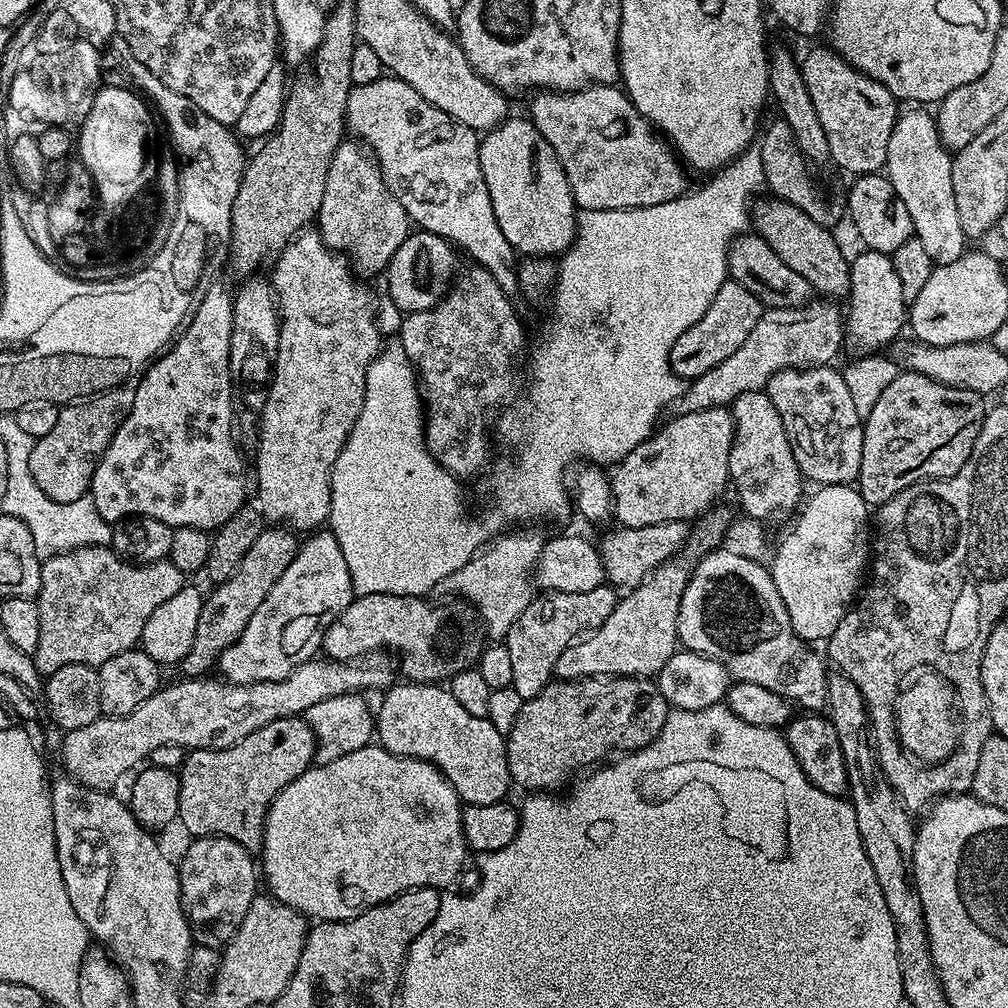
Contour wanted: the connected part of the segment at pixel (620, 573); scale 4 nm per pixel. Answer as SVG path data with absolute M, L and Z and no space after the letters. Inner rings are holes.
M685 521L658 522L654 526L613 527L613 532L598 540L600 557L604 559L604 574L612 586L635 586L660 565L672 560L687 544L690 528Z

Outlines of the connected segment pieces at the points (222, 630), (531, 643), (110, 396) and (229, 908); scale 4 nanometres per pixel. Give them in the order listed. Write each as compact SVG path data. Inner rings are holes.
M284 526L265 527L264 532L258 534L254 546L250 546L250 550L246 550L246 558L242 558L238 570L234 570L234 574L230 574L228 580L219 581L213 587L216 589L204 596L202 614L198 614L198 630L194 634L194 646L190 646L190 652L178 665L179 671L184 671L181 673L185 677L203 677L209 673L206 671L217 665L221 654L231 644L238 642L242 630L246 630L246 622L250 622L250 618L254 618L254 610L258 610L258 606L262 606L262 602L265 600L266 594L270 594L274 582L278 582L278 578L282 578L282 570L286 570L286 566L290 566L290 562L294 562L294 554L298 547L296 536L295 531Z
M607 583L599 584L594 590L585 592L545 591L540 595L533 598L530 606L522 610L522 614L518 614L506 637L510 663L514 670L512 688L518 690L524 700L538 695L550 683L562 650L571 648L585 630L602 626L602 622L610 618L618 599L617 589Z
M129 382L119 388L112 388L108 392L102 393L101 396L87 396L84 400L77 400L61 407L58 422L50 429L50 434L46 434L36 441L34 450L30 454L30 474L34 478L38 490L42 490L42 494L46 494L54 502L63 504L69 504L78 498L89 495L96 464L110 446L118 426L122 426L122 422L132 413L135 393L136 384Z
M197 836L178 860L180 901L188 916L196 944L219 949L238 930L250 902L258 894L258 864L253 853L225 836Z

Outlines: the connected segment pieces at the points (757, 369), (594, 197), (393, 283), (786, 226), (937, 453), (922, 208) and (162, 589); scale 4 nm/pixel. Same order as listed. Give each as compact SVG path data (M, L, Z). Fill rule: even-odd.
M809 302L801 308L770 308L763 312L750 334L746 334L746 342L726 358L714 370L702 374L698 379L691 381L690 387L678 401L680 412L693 412L703 408L719 408L731 405L742 394L747 392L759 392L767 389L768 379L778 374L784 368L806 368L809 366L828 366L833 363L832 359L840 352L840 343L843 345L846 340L846 328L842 323L842 312L835 308L835 303L816 304Z
M589 84L578 92L540 90L533 96L531 122L558 154L577 209L658 206L689 191L689 173L671 143L654 131L619 87Z
M409 231L402 246L394 250L394 258L390 258L386 269L388 296L400 314L430 310L444 299L454 280L452 271L456 268L456 256L452 251L453 245L438 234Z
M770 198L752 212L752 224L782 262L796 274L810 282L815 293L839 300L847 297L850 288L851 263L844 256L837 240L827 225L815 222L805 211L779 198Z
M897 371L894 382L890 382L890 386L882 390L878 402L874 402L874 410L870 410L870 414L863 417L864 441L858 487L865 502L870 506L879 506L917 480L958 474L958 470L962 470L962 466L970 458L974 442L982 430L982 422L986 415L984 400L985 397L981 393L969 388L955 388L926 374Z
M908 106L897 115L894 130L890 134L890 143L886 145L886 162L883 171L888 181L894 186L898 198L906 202L906 210L910 210L910 222L915 239L922 242L926 254L930 254L933 265L958 262L958 258L966 251L966 237L962 230L962 218L958 218L958 206L954 203L954 178L952 177L952 156L940 140L940 131L936 125L936 117L927 107Z
M111 547L76 548L72 552L63 552L47 557L40 565L40 594L36 600L38 622L42 622L42 631L34 653L36 668L41 677L47 678L54 670L62 666L85 664L99 669L110 658L123 652L131 652L139 645L142 626L146 618L171 598L178 590L186 587L186 576L169 559L153 564L133 564L117 556Z

